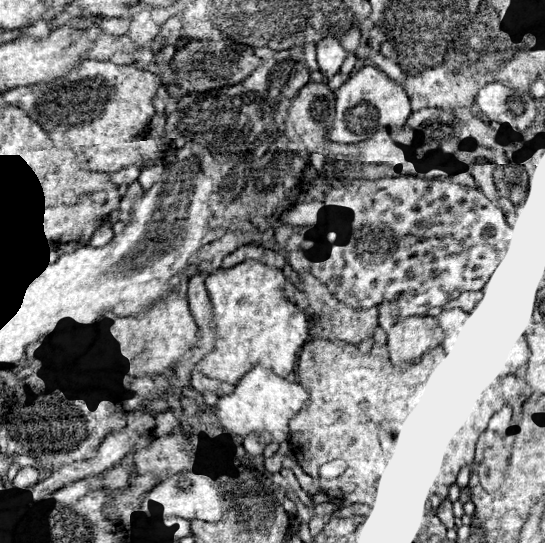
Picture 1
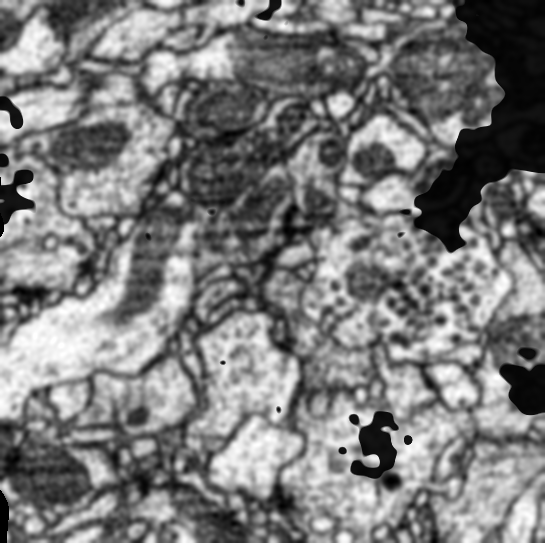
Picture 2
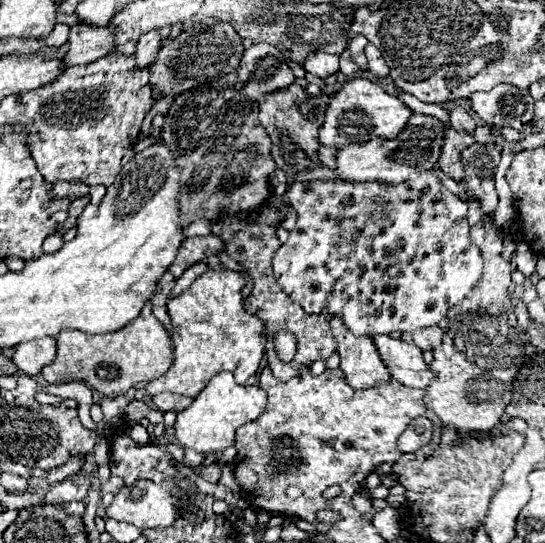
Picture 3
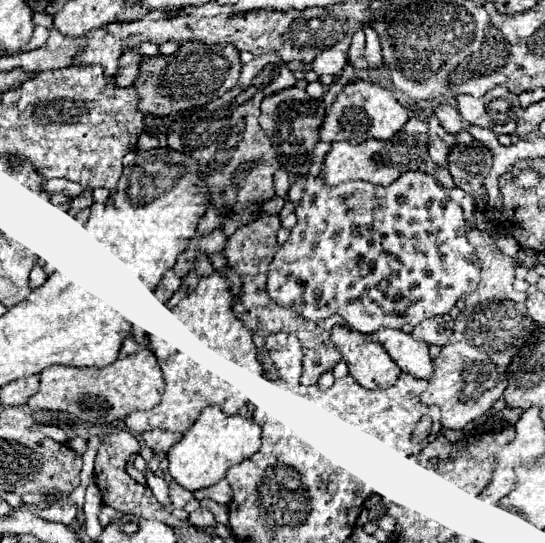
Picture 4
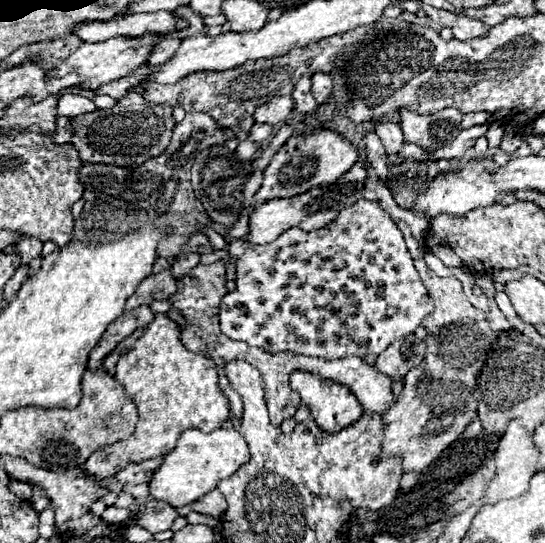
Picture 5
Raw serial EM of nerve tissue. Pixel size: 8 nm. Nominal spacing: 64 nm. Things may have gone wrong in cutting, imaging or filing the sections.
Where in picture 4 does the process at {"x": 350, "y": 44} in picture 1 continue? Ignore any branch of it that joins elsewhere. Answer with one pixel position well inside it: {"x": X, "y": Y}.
{"x": 445, "y": 45}

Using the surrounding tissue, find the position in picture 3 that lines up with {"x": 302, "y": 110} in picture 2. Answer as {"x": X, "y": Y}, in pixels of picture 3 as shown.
{"x": 279, "y": 63}

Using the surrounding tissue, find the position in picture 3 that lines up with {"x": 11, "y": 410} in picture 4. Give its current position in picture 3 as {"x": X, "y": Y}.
{"x": 25, "y": 375}

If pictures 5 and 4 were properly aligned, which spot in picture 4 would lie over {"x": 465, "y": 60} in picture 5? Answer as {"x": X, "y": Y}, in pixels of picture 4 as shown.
{"x": 509, "y": 34}

